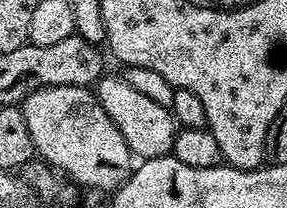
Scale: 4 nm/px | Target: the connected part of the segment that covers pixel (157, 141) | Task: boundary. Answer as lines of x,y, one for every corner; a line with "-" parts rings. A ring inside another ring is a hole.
126,76
100,77
97,82
97,96
101,107
105,107
105,115
113,119
117,131
121,131
125,143
136,158
165,157
174,150
177,122
170,109
161,107
161,103
153,103
153,99
137,91
137,87
133,87
133,83
129,83

